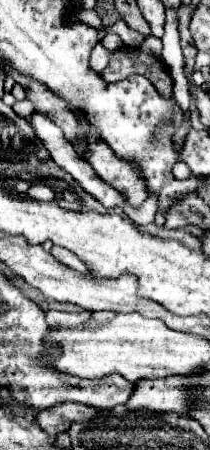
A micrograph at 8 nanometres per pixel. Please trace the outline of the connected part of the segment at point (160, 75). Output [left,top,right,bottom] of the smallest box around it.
[102,48,174,96]

